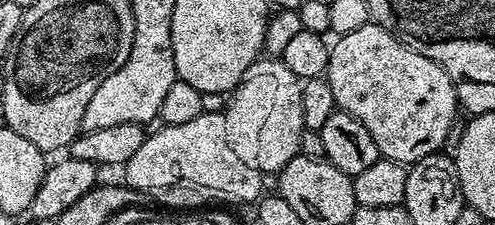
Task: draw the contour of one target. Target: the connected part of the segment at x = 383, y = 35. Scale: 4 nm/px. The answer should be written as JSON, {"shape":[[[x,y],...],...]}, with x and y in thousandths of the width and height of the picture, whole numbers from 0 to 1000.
{"shape":[[[762,102],[693,147],[677,182],[683,187],[667,200],[667,258],[655,329],[671,387],[675,462],[689,498],[727,529],[727,547],[743,564],[743,600],[760,618],[766,684],[782,716],[804,716],[826,742],[838,716],[887,676],[909,609],[917,516],[929,502],[917,373],[893,293],[832,227],[814,182],[800,173],[800,156]]]}

